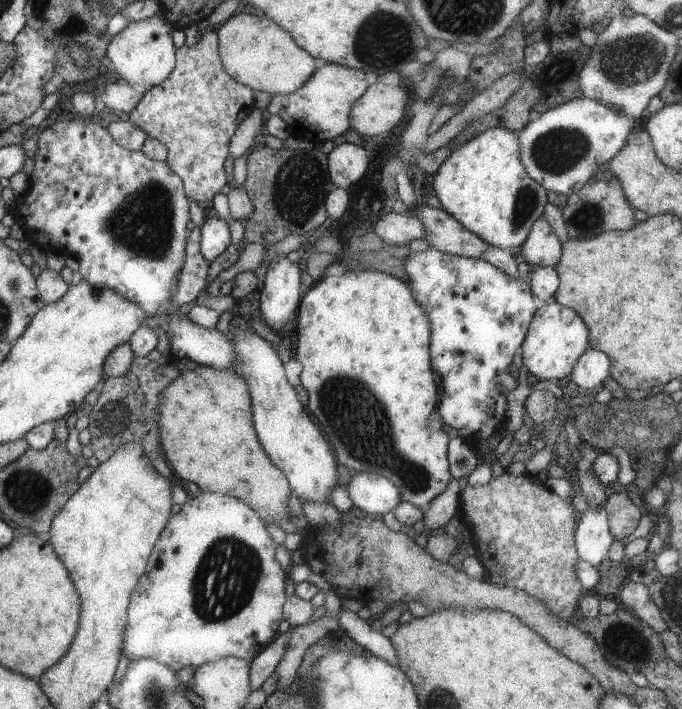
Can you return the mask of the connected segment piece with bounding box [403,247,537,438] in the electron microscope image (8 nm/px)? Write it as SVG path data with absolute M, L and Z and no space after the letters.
M434 247L432 250L426 250L426 252L411 253L405 260L403 265L410 277L409 284L411 284L411 291L415 295L415 299L419 301L423 308L427 311L427 315L431 319L431 365L435 368L436 374L441 378L441 391L443 392L442 402L440 403L440 412L443 421L446 425L454 428L457 433L464 438L467 434L476 434L480 432L480 428L488 428L486 424L488 422L494 422L496 420L496 428L505 426L504 412L506 412L506 392L516 388L512 376L508 374L508 366L514 358L514 352L518 350L518 346L523 346L524 336L527 336L526 332L530 330L530 320L532 316L535 316L536 304L534 304L534 296L530 292L530 284L528 280L516 280L511 276L508 276L503 269L499 269L496 265L480 259L473 259L472 257L463 257L460 255L453 255L450 253L442 252Z

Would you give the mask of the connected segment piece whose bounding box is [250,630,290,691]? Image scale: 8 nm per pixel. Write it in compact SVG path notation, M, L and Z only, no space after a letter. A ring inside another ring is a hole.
M282 630L270 646L260 651L254 660L250 661L251 665L251 689L261 688L262 683L276 670L278 663L288 650L287 643L289 635Z

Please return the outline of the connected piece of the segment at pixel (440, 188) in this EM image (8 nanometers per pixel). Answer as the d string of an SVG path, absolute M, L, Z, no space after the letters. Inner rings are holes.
M489 126L482 134L454 149L435 174L432 188L446 212L451 213L464 228L499 249L510 250L526 242L532 226L542 216L546 204L546 190L543 185L528 176L522 159L522 149L518 144L518 134L500 126Z

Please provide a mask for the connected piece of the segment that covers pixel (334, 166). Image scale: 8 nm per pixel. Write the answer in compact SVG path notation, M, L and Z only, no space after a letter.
M342 143L329 150L329 175L334 186L348 190L348 186L366 174L368 158L366 150L354 143Z

